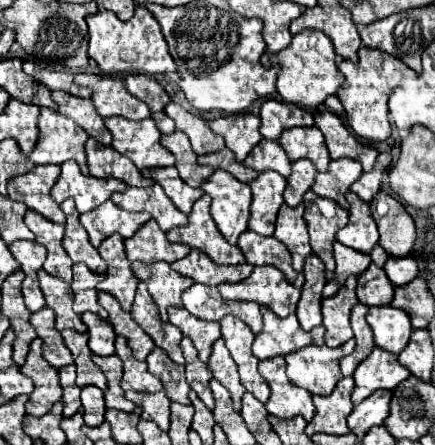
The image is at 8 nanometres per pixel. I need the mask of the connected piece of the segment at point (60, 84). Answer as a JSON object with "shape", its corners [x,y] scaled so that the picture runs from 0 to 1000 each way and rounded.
{"shape":[[[53,139],[53,157],[76,171],[80,180],[90,180],[94,189],[103,189],[113,202],[145,202],[145,207],[159,207],[168,216],[182,216],[182,220],[209,220],[209,202],[205,198],[182,198],[172,184],[168,184],[168,171],[154,166],[154,162],[117,162],[117,157],[85,157],[80,144],[71,139]]]}

